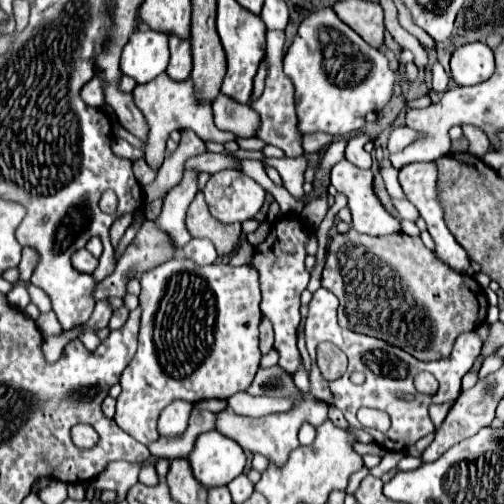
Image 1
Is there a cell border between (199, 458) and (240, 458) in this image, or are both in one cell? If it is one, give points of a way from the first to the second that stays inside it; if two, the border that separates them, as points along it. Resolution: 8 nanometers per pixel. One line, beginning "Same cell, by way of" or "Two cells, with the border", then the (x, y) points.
Same cell, by way of (210, 447)

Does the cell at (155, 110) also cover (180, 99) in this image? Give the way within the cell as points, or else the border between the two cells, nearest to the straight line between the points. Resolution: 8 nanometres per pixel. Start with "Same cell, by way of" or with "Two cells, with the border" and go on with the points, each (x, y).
Same cell, by way of (167, 109)

